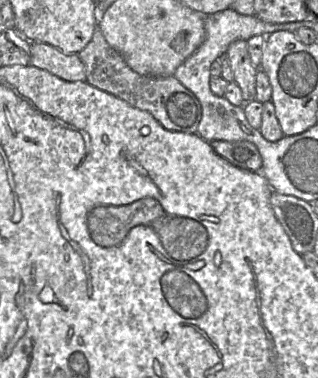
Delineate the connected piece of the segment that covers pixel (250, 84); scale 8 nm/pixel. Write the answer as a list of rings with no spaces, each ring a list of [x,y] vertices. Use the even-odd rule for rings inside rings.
[[[237,40],[230,44],[226,51],[234,81],[242,91],[244,102],[256,98],[256,74],[258,68],[252,64],[245,40]]]

